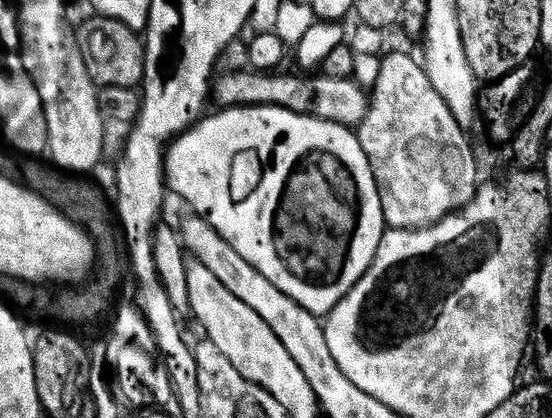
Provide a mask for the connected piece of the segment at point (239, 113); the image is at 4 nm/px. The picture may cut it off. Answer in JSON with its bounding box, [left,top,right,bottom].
[164,105,386,318]

